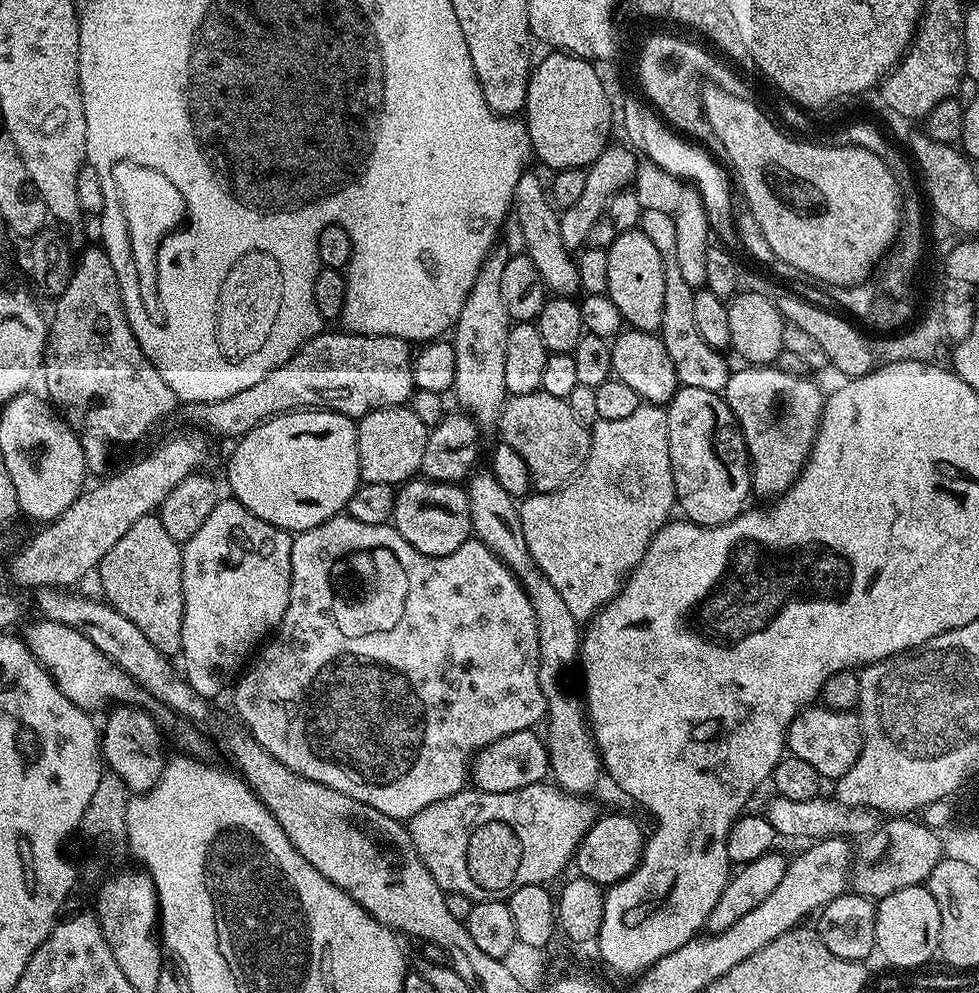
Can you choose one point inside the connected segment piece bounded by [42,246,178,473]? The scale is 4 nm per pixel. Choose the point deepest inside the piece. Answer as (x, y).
(97, 378)

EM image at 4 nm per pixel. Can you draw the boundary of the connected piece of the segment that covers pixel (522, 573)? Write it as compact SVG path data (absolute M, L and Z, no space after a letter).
M490 470L477 471L467 481L466 491L470 502L470 516L475 539L495 554L506 565L528 592L538 622L538 646L540 647L540 681L542 694L548 703L546 713L546 743L548 745L548 767L551 779L557 788L572 796L587 797L600 784L602 761L600 748L592 737L592 725L588 722L588 710L579 691L568 689L568 671L578 664L582 639L581 621L570 614L562 594L550 586L542 570L528 552L526 538L522 534L522 522L517 501L502 486Z

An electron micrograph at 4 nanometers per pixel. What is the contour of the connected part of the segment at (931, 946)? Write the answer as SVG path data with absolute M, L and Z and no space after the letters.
M915 884L906 886L906 890L894 890L876 904L876 952L896 968L920 968L937 955L941 926L938 902L934 902L934 894L927 886Z

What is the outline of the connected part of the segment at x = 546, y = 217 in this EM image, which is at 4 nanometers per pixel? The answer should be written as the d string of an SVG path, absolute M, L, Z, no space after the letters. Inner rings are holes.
M525 174L518 178L518 186L512 195L514 220L520 223L520 232L524 235L523 251L538 266L538 274L542 274L542 282L549 293L557 296L575 297L581 291L578 278L578 266L573 253L562 242L562 226L560 212L554 207L546 184L536 176Z

